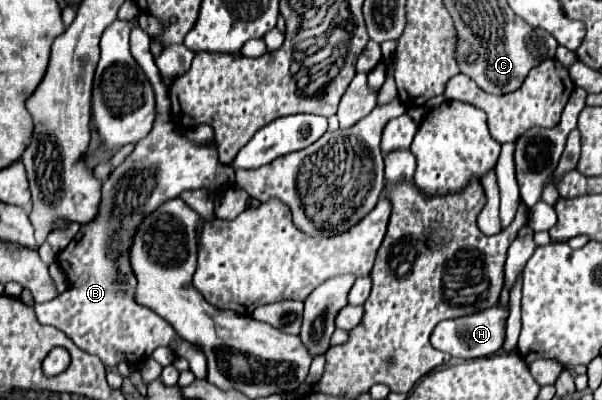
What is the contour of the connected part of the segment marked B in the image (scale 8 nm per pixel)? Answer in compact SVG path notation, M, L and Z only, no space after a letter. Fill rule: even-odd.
M132 26L130 30L130 50L156 90L154 128L104 182L96 222L82 226L68 248L58 254L58 264L68 278L68 290L50 302L34 304L34 310L42 324L62 330L80 350L96 354L106 366L116 366L120 360L144 360L158 346L168 346L174 354L190 360L190 368L198 380L206 380L206 356L196 350L196 346L182 340L164 318L134 302L136 278L128 262L128 242L132 242L134 228L142 218L160 204L180 196L184 190L226 188L234 184L234 170L220 164L216 142L196 144L174 131L169 91L162 84L150 54L150 36L140 26ZM120 200L126 200L126 204L120 206Z

